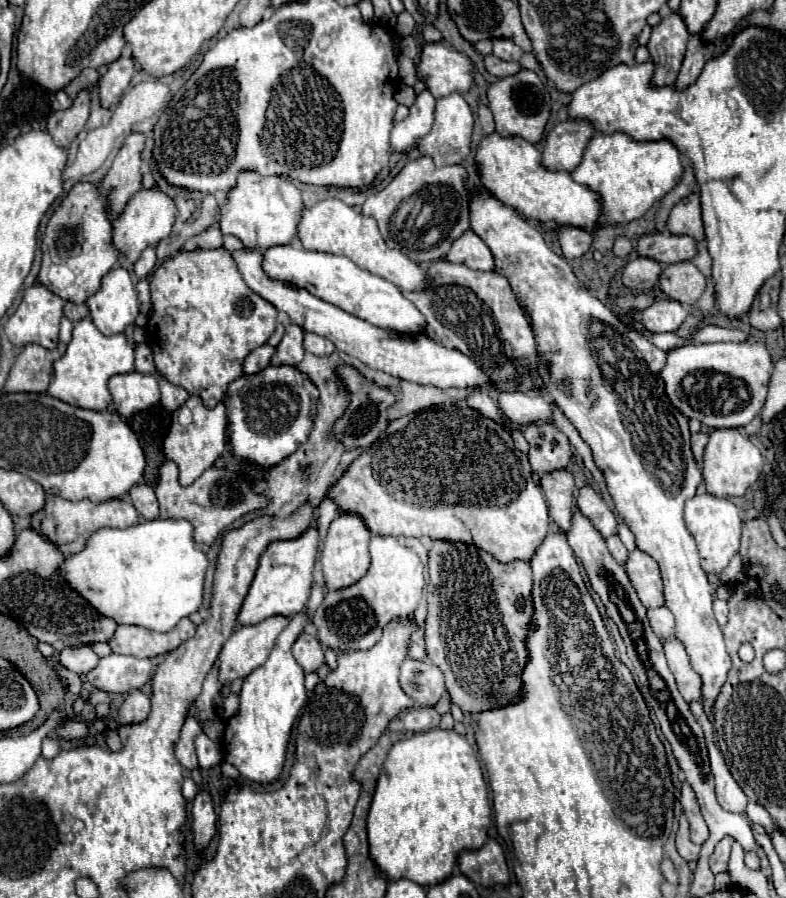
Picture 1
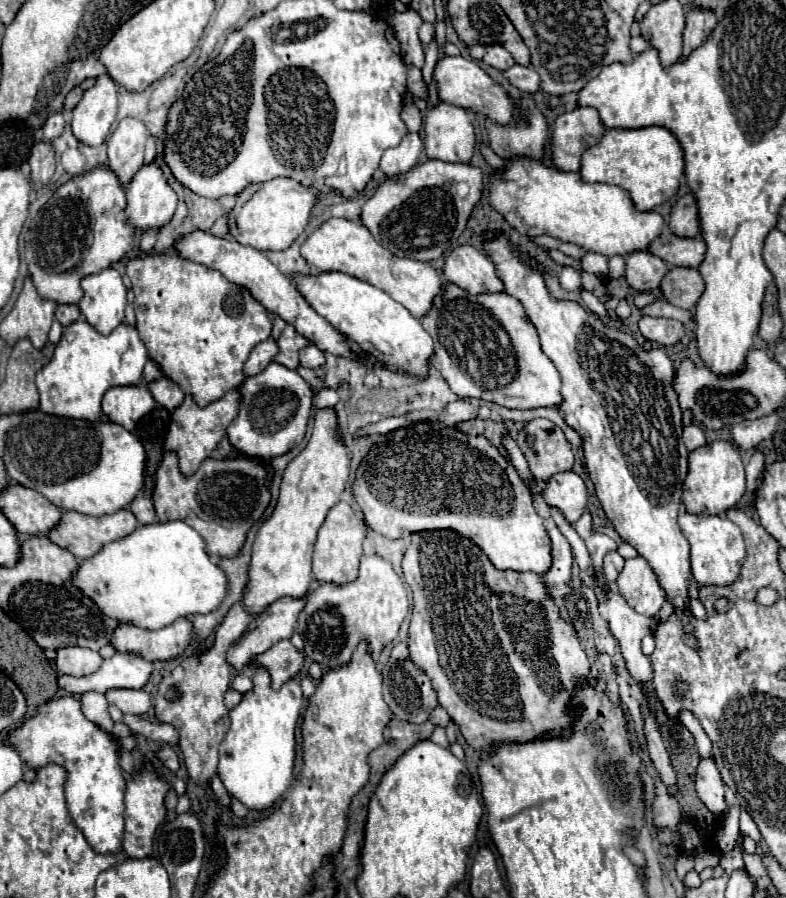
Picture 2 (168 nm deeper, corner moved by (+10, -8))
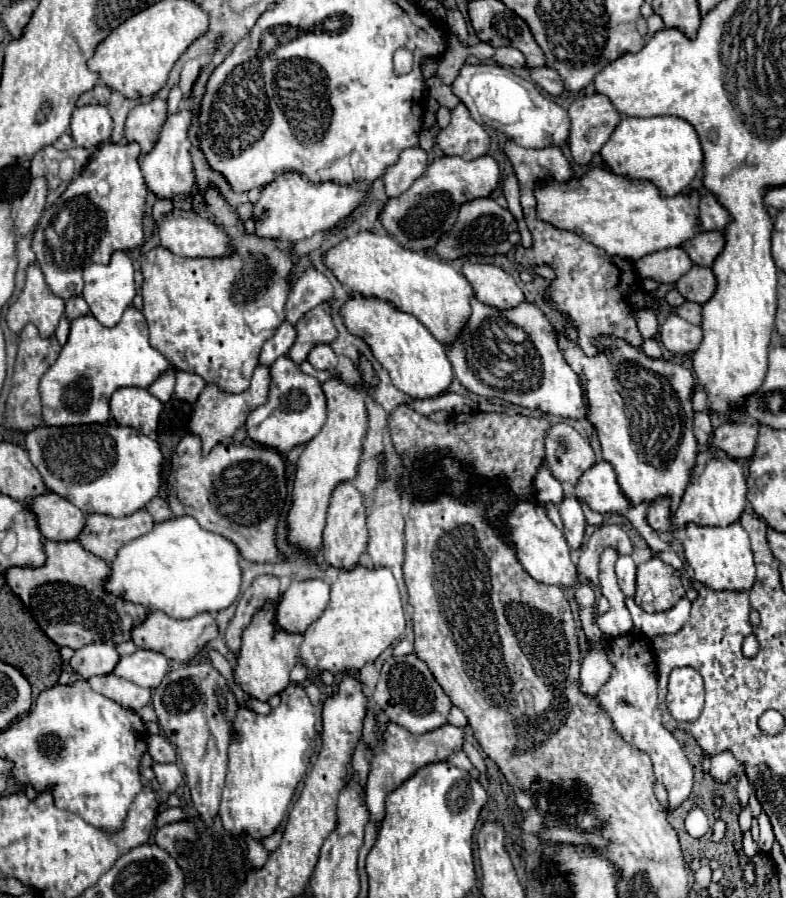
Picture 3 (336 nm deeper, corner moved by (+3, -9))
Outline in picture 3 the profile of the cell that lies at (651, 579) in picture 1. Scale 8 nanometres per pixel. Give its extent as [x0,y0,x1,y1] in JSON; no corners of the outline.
[634,557,684,613]

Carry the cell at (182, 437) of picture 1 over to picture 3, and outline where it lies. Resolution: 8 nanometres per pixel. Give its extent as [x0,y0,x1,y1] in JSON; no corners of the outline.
[190,365,270,453]

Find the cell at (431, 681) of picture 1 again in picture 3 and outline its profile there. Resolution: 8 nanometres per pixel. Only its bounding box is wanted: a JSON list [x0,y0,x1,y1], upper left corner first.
[372,653,452,735]

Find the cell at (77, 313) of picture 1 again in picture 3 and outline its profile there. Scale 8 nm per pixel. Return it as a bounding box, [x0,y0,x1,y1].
[66,297,90,321]

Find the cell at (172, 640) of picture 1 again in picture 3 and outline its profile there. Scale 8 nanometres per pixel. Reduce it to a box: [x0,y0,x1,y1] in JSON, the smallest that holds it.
[132,611,218,663]

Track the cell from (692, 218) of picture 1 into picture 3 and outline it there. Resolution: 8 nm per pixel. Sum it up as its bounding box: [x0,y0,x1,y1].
[700,195,732,231]

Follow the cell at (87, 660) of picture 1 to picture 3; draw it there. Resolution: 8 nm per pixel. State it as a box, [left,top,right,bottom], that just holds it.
[70,643,120,679]

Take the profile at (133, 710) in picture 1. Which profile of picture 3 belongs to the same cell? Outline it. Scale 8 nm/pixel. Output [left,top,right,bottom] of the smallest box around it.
[88,673,150,711]

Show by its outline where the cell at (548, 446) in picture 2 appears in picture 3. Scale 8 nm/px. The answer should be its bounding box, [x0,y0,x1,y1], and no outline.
[544,423,594,485]

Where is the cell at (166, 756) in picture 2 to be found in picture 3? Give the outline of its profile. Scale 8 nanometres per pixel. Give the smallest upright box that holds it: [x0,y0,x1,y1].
[147,734,176,763]

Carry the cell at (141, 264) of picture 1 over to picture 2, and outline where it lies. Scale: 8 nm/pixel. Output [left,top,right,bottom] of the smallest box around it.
[139,230,157,252]

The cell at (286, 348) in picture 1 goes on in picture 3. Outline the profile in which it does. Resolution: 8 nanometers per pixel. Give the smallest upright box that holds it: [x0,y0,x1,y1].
[288,303,338,363]

